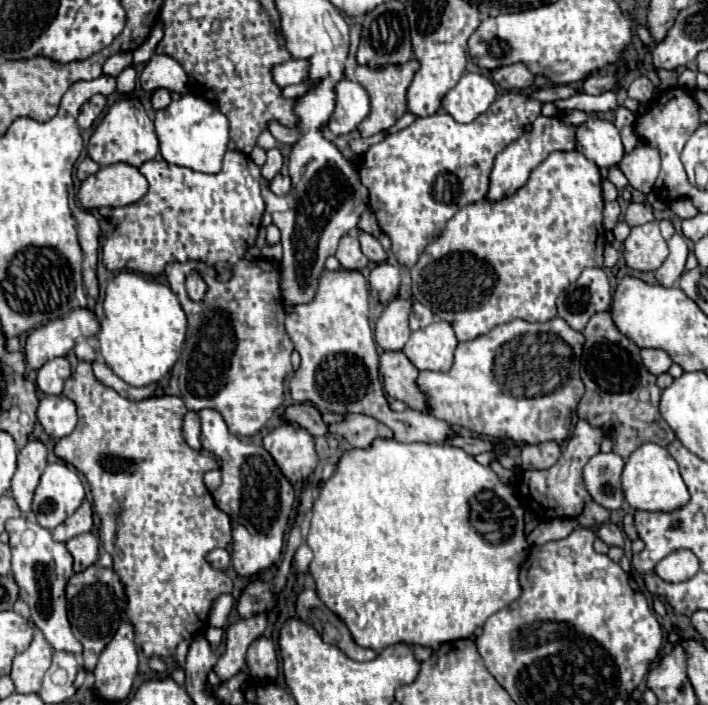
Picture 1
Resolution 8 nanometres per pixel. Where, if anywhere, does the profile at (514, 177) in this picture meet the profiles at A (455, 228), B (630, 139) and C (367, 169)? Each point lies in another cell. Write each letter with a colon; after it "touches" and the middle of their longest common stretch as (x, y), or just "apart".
A: touches (528, 176)
B: apart
C: touches (494, 161)

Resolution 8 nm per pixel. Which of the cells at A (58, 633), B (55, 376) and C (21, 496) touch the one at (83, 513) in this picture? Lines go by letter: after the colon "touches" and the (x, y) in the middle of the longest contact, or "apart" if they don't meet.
A: touches (56, 540)
B: apart
C: apart

